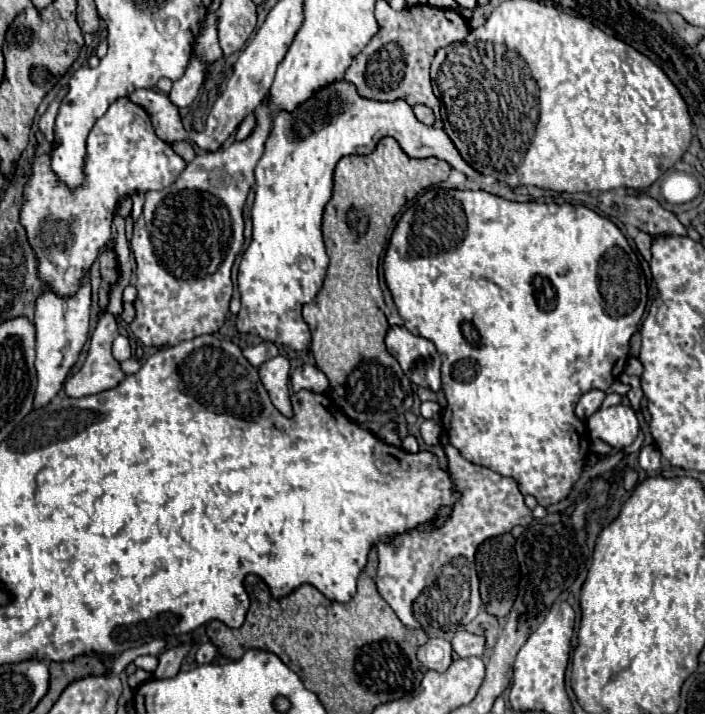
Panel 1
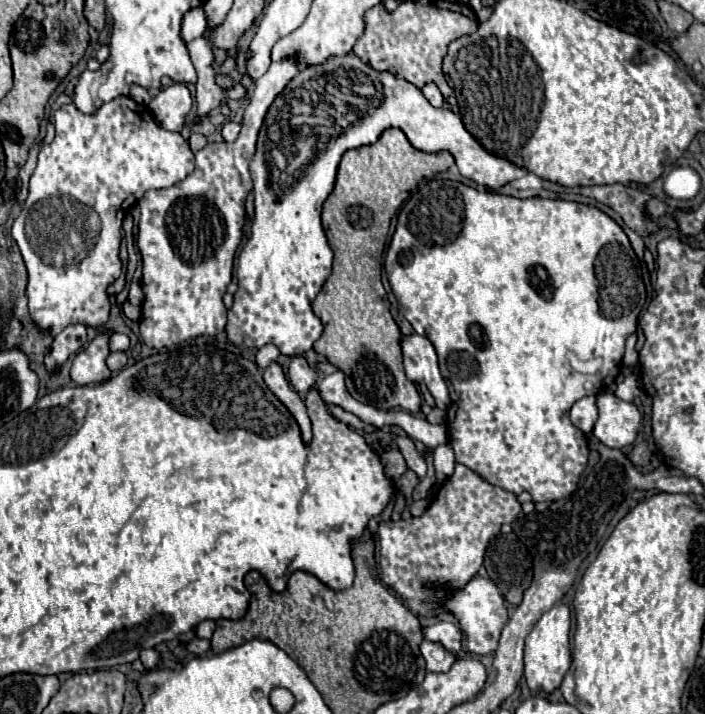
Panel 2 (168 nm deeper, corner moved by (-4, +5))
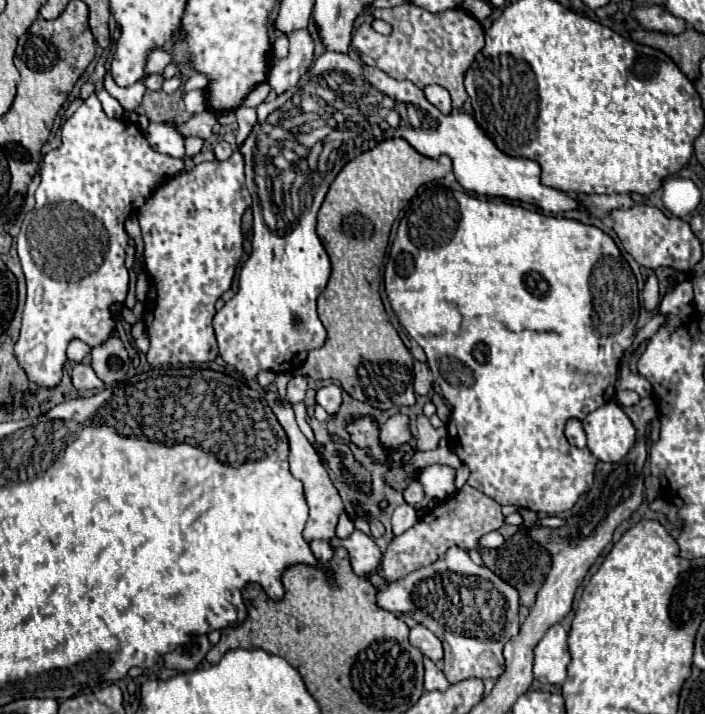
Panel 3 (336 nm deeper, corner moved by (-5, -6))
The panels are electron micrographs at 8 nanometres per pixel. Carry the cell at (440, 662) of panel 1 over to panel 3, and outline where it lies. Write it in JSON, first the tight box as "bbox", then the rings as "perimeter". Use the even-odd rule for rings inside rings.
{"bbox":[424,657,450,691],"perimeter":[[[424,657],[424,667],[426,667],[426,681],[424,681],[424,687],[426,687],[428,691],[432,691],[432,689],[444,691],[444,689],[450,687],[446,675],[444,675],[428,657]]]}

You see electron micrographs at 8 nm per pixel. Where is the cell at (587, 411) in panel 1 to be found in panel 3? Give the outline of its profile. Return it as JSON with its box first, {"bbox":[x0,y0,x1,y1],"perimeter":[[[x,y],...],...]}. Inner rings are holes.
{"bbox":[566,419,586,447],"perimeter":[[[570,419],[566,423],[566,439],[576,445],[576,447],[586,447],[586,435],[584,435],[584,427],[582,427],[582,421],[578,419]]]}

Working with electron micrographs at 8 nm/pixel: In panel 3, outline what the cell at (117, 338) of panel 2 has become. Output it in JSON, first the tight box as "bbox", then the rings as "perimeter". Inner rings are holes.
{"bbox":[14,93,186,387],"perimeter":[[[94,93],[76,109],[72,117],[64,121],[62,145],[48,151],[42,159],[42,181],[36,189],[36,205],[30,213],[30,221],[22,227],[16,239],[16,251],[26,275],[28,297],[14,351],[30,381],[36,381],[42,387],[58,385],[66,363],[66,347],[72,339],[98,347],[116,333],[116,323],[110,317],[108,307],[114,301],[124,301],[128,291],[124,249],[130,237],[124,231],[124,221],[136,205],[144,205],[158,187],[182,173],[186,173],[184,159],[172,159],[170,155],[154,151],[138,125],[126,119],[108,117]]]}

